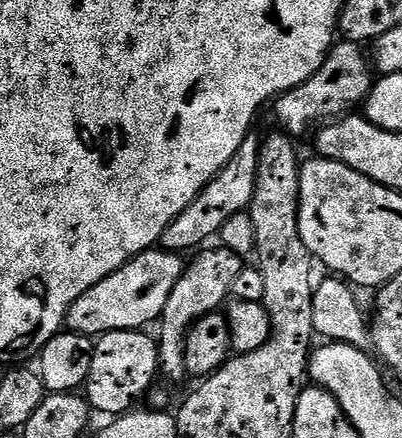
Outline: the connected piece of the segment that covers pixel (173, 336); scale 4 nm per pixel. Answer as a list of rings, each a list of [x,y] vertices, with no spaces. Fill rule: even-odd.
[[[213,247],[202,248],[194,256],[198,257],[186,264],[179,283],[175,283],[175,291],[171,291],[167,307],[163,307],[159,318],[161,337],[159,336],[157,347],[157,363],[160,376],[166,377],[169,381],[186,380],[185,337],[189,334],[189,328],[199,318],[218,312],[222,308],[221,304],[225,300],[227,302],[230,300],[235,287],[235,278],[243,268],[243,258],[235,255],[231,250],[220,247],[209,248]]]

